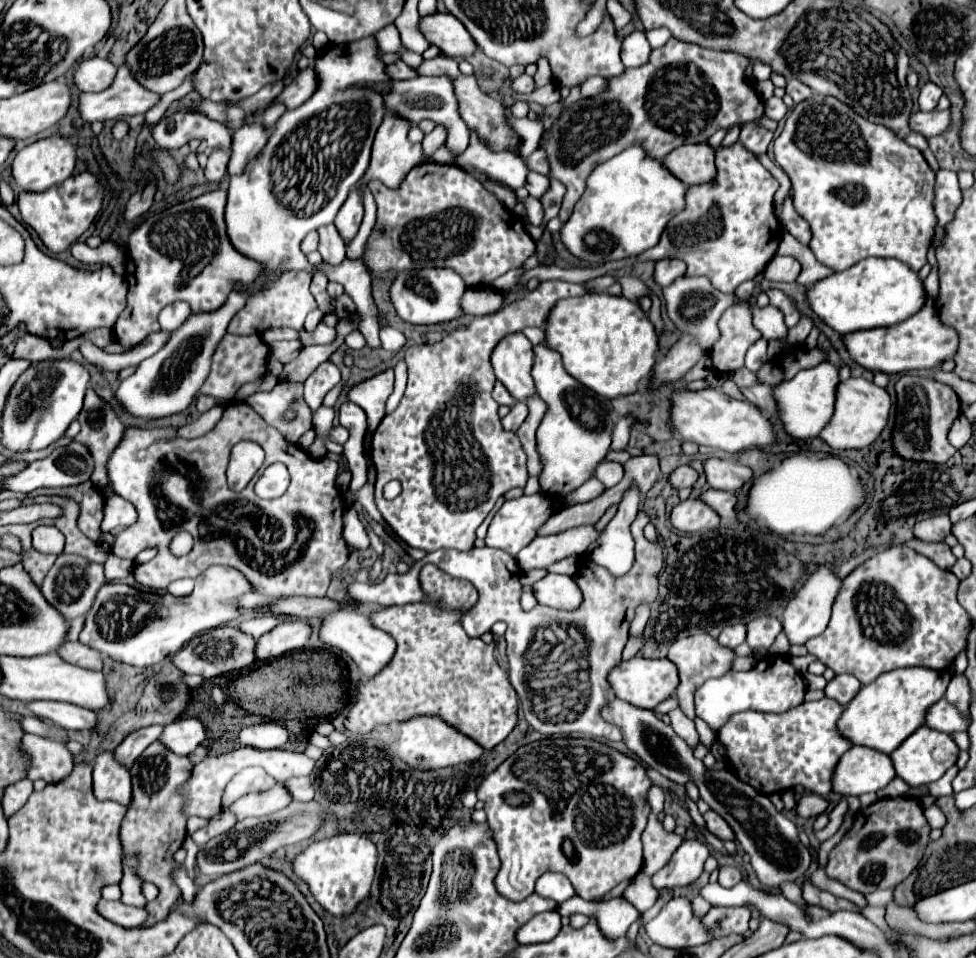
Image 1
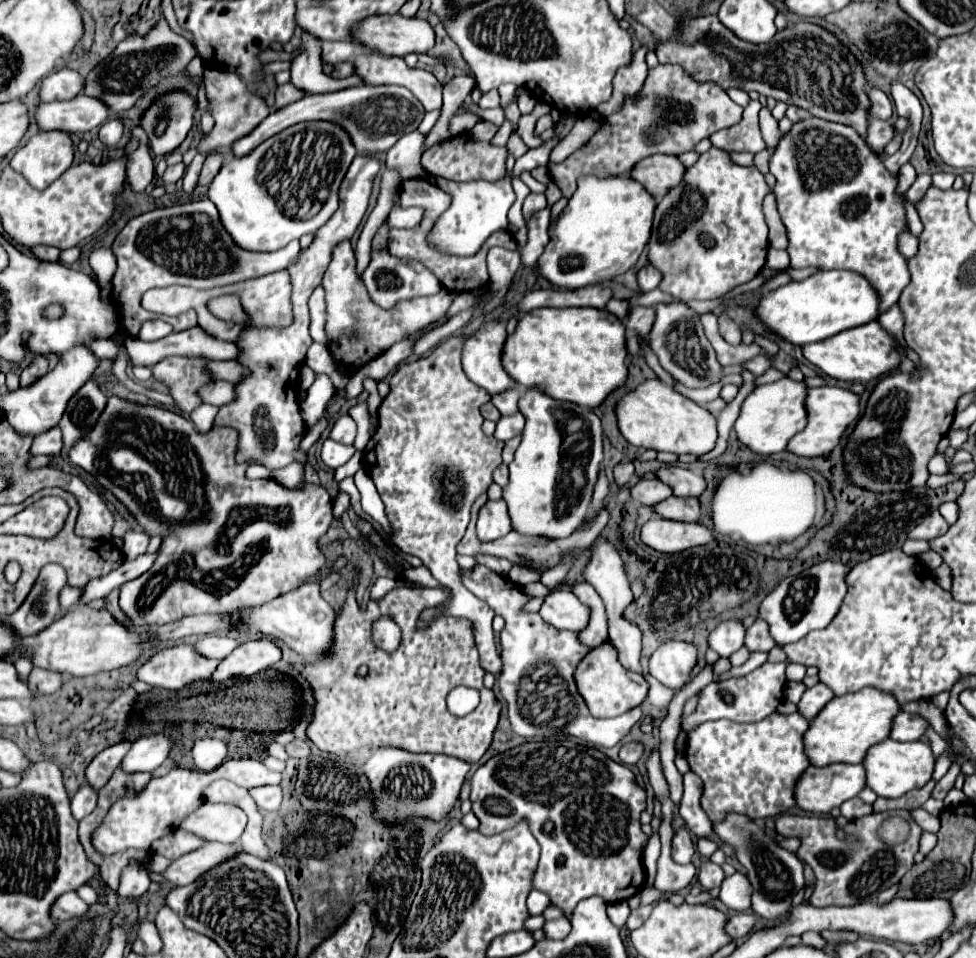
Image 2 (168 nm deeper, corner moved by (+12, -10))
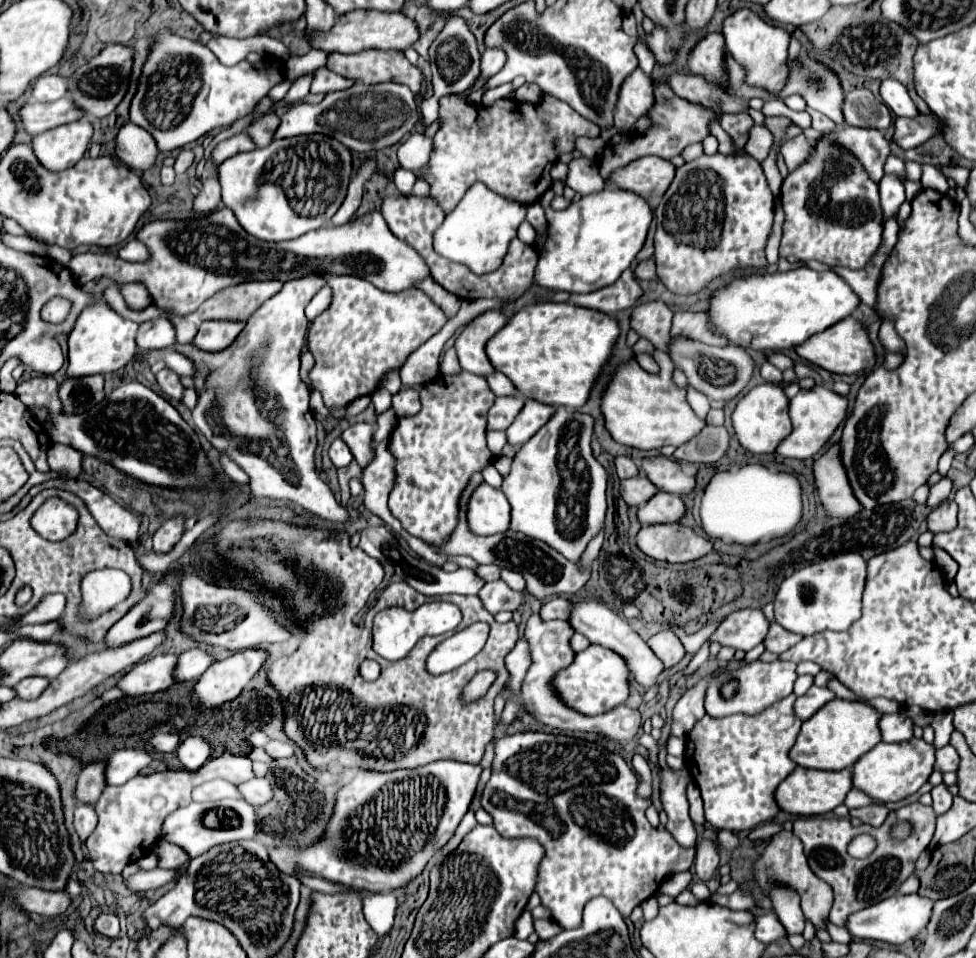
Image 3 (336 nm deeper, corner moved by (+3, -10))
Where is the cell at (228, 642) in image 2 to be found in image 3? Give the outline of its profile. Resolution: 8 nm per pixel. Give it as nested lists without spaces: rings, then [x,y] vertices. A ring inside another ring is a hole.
[[[189,649],[179,655],[177,663],[177,681],[193,681],[199,679],[215,661],[213,653],[207,653],[203,649]]]

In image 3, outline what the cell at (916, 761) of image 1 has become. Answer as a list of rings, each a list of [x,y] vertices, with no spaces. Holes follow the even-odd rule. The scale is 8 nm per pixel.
[[[911,739],[905,743],[879,743],[869,753],[865,753],[853,765],[853,787],[871,793],[871,797],[887,801],[901,801],[917,793],[933,773],[935,747],[923,739]]]

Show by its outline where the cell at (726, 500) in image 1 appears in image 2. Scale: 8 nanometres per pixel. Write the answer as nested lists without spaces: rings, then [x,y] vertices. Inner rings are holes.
[[[668,497],[654,507],[658,517],[666,517],[672,521],[698,521],[700,517],[700,503],[696,497]]]

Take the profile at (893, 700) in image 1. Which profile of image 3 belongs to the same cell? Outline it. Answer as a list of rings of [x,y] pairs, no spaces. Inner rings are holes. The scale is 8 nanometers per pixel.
[[[835,697],[803,723],[801,733],[791,749],[791,757],[797,761],[797,765],[807,769],[849,769],[881,741],[879,719],[881,715],[865,701],[847,701]]]

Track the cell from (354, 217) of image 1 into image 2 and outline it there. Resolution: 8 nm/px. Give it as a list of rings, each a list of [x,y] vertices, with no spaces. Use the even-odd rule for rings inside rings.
[[[342,241],[334,253],[332,263],[328,265],[322,287],[326,291],[326,337],[328,337],[328,349],[336,363],[336,367],[344,375],[352,375],[358,371],[358,367],[364,367],[372,359],[380,357],[384,351],[388,351],[394,343],[406,339],[408,335],[418,333],[420,329],[428,327],[430,323],[442,319],[456,297],[456,293],[450,293],[442,289],[436,295],[430,297],[414,297],[410,301],[400,301],[392,309],[382,309],[368,297],[366,285],[356,275],[356,257],[350,241]]]

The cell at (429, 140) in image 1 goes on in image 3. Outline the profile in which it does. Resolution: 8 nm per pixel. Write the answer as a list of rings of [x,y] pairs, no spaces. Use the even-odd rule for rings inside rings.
[[[485,49],[481,57],[481,77],[483,79],[493,77],[497,71],[501,71],[503,65],[505,65],[505,53],[501,53],[499,49]]]

